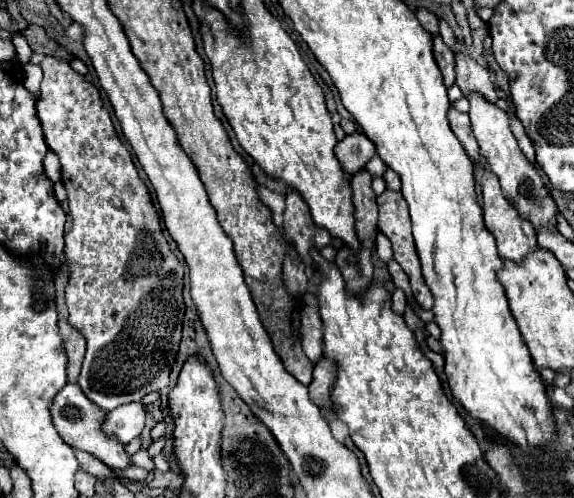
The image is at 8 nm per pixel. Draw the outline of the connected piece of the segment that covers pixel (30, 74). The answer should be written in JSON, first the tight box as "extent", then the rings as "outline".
{"extent":[23,64,41,98],"outline":[[[25,64],[23,66],[23,72],[25,72],[25,88],[35,96],[39,98],[39,82],[41,82],[41,68],[39,66],[33,66],[33,64]]]}

